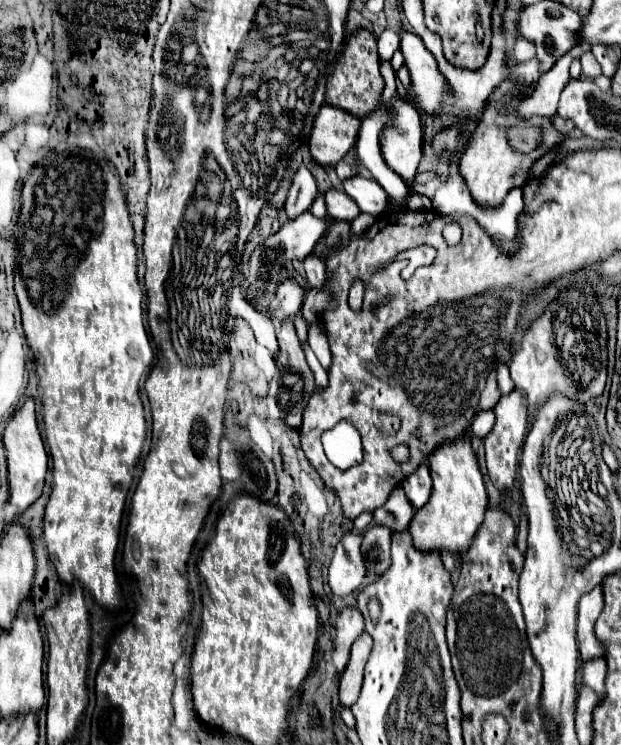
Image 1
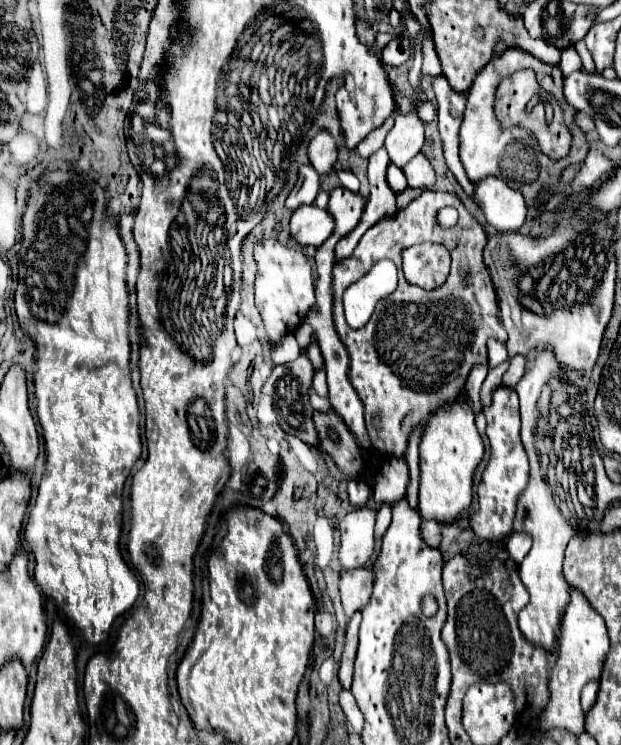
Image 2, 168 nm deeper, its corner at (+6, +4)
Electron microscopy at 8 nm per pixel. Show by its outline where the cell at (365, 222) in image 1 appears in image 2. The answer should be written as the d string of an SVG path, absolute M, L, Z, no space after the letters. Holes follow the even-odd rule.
M302 205L292 213L290 235L302 247L320 247L326 239L330 239L332 231L334 219L326 209L318 209L316 205Z

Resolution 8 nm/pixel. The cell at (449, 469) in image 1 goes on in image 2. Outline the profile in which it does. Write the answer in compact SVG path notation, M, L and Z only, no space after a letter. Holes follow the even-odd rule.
M460 395L450 407L438 409L428 419L420 441L420 503L418 513L422 519L438 521L440 525L454 523L462 511L472 505L472 477L482 461L484 443L474 425L474 413Z

